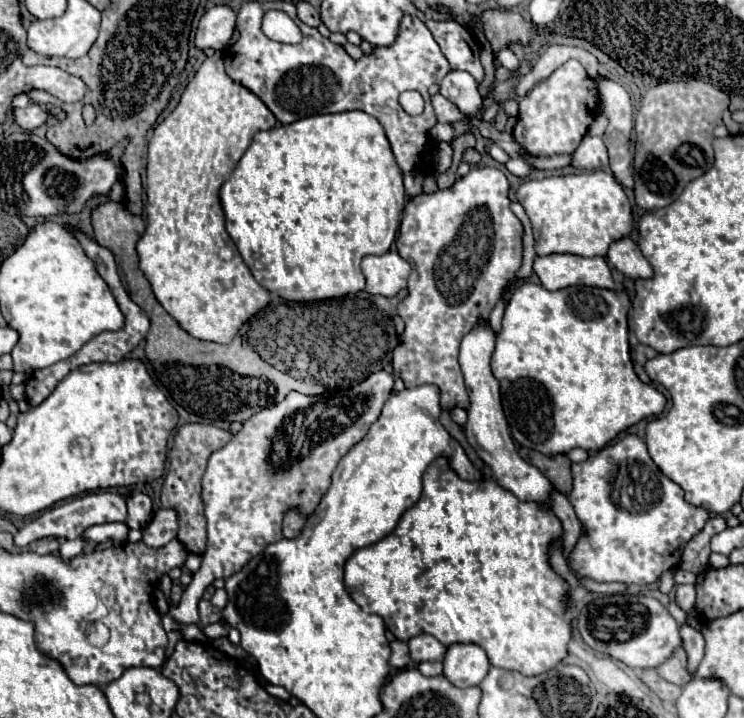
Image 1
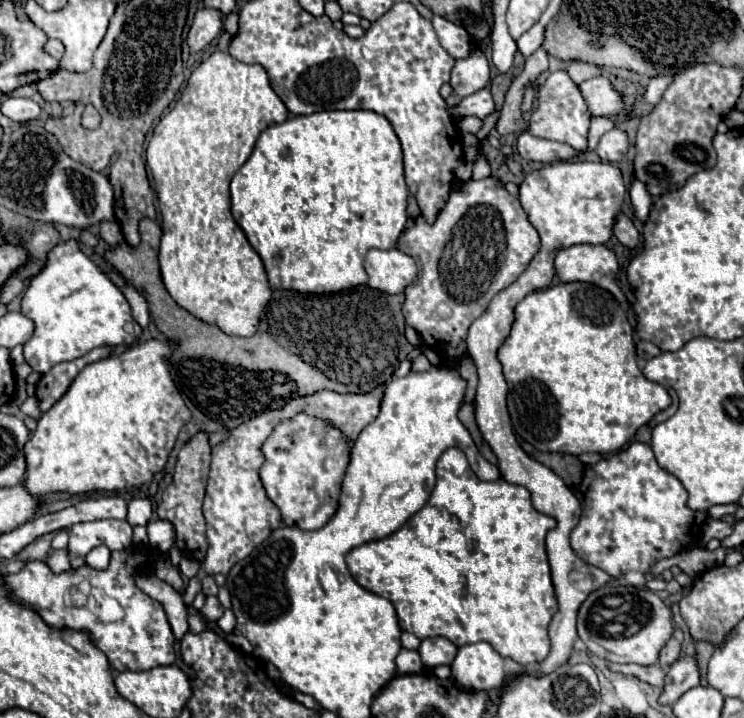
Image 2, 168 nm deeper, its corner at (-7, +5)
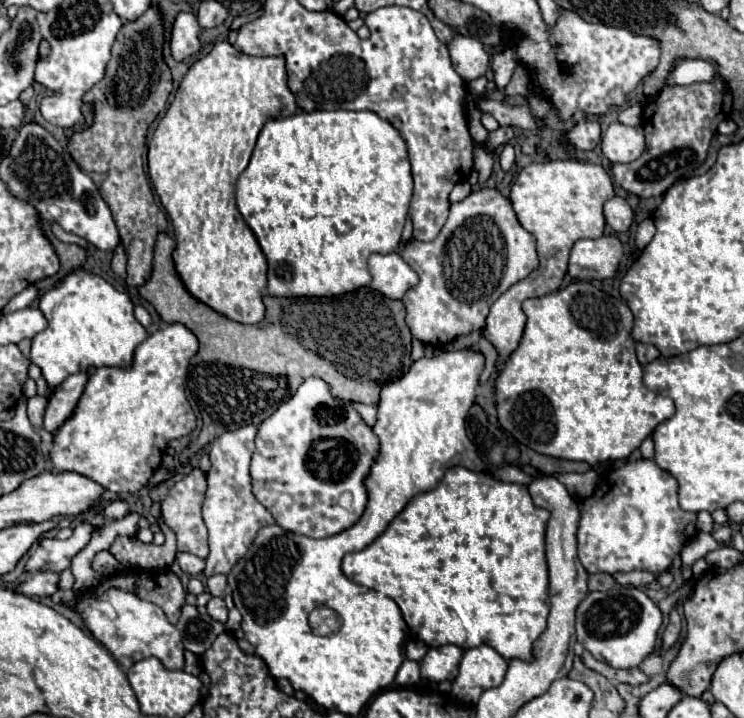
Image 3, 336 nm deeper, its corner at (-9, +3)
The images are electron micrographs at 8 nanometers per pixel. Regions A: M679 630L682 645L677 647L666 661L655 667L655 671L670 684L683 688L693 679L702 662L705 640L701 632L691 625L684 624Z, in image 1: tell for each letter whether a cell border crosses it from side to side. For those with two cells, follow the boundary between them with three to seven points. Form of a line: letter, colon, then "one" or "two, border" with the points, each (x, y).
A: two, border (681, 645), (686, 656), (685, 669), (692, 676)

